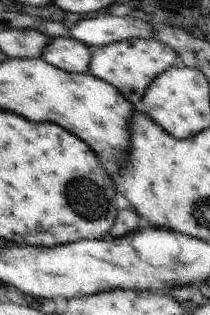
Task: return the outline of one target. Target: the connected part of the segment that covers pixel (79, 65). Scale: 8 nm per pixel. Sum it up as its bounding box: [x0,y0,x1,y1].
[42,37,94,74]

